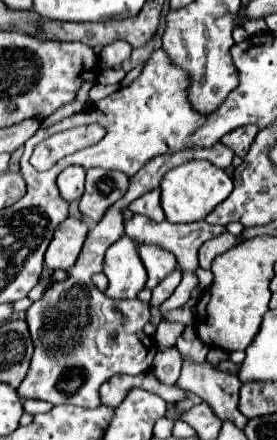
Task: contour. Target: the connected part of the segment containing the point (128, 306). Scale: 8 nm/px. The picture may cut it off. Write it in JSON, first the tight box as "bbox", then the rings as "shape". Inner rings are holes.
{"bbox":[18,144,232,408],"shape":[[[214,144],[212,148],[184,148],[172,154],[160,154],[154,156],[150,162],[146,162],[132,178],[126,194],[114,202],[104,218],[90,228],[88,238],[84,242],[80,256],[74,266],[68,268],[68,278],[62,282],[56,282],[46,294],[34,302],[26,312],[26,322],[32,334],[34,342],[34,356],[30,364],[30,372],[24,378],[24,382],[18,388],[20,398],[36,398],[46,400],[52,404],[80,404],[84,408],[98,408],[100,386],[112,378],[114,374],[142,374],[152,368],[152,360],[156,354],[156,346],[146,346],[142,342],[144,332],[142,326],[148,324],[150,312],[148,304],[142,300],[112,300],[104,296],[94,282],[90,280],[92,274],[102,272],[104,252],[124,236],[124,216],[122,212],[128,208],[128,204],[142,194],[158,188],[162,176],[182,162],[188,160],[208,160],[218,168],[228,168],[232,162],[232,150],[228,150],[224,144]],[[119,305],[119,311],[114,308]],[[118,332],[118,338],[112,340],[110,334]]]}

